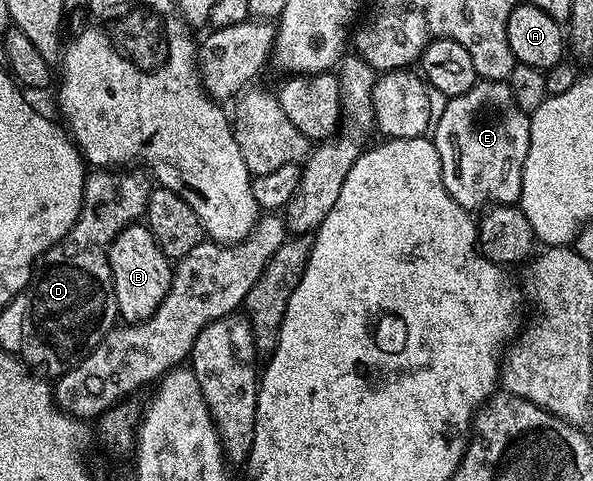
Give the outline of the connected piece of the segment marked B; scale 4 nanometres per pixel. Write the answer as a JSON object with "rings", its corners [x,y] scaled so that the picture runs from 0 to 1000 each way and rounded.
{"rings":[[[241,462],[219,466],[182,520],[182,549],[192,584],[192,617],[201,661],[209,667],[241,667],[266,642],[290,590],[292,549],[273,526],[266,501]]]}

